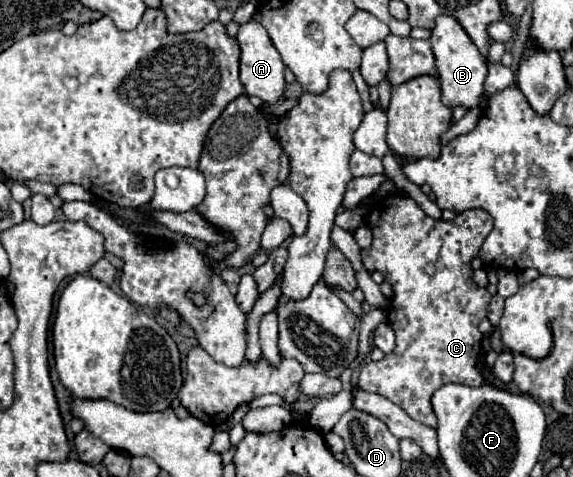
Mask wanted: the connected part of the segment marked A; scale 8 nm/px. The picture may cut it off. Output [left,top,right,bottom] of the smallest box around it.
[236,21,286,103]

